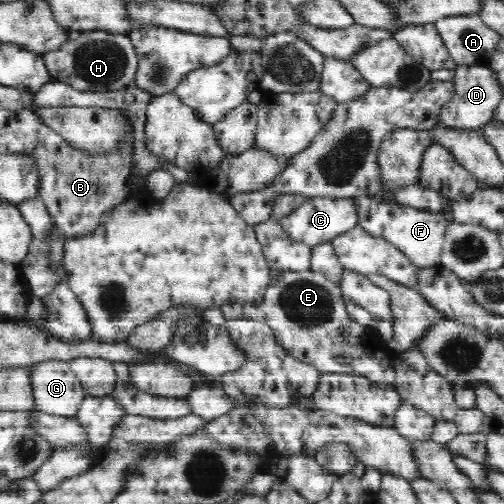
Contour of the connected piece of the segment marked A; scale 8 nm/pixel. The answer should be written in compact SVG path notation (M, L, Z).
M478 14L440 18L435 28L458 65L488 65L500 39L499 32L488 27Z

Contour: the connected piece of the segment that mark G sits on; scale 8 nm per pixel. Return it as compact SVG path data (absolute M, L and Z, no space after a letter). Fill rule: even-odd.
M47 361L30 366L34 410L74 417L87 394L68 361Z

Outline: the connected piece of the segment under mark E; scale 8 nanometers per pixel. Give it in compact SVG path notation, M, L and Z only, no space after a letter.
M312 270L297 271L272 271L270 283L264 298L260 302L242 305L242 316L258 322L266 323L272 327L278 345L294 358L314 366L321 373L356 373L364 375L379 384L393 384L395 370L392 359L384 356L380 351L372 351L369 338L372 329L360 325L348 313L345 297L339 284L328 279L324 274Z

